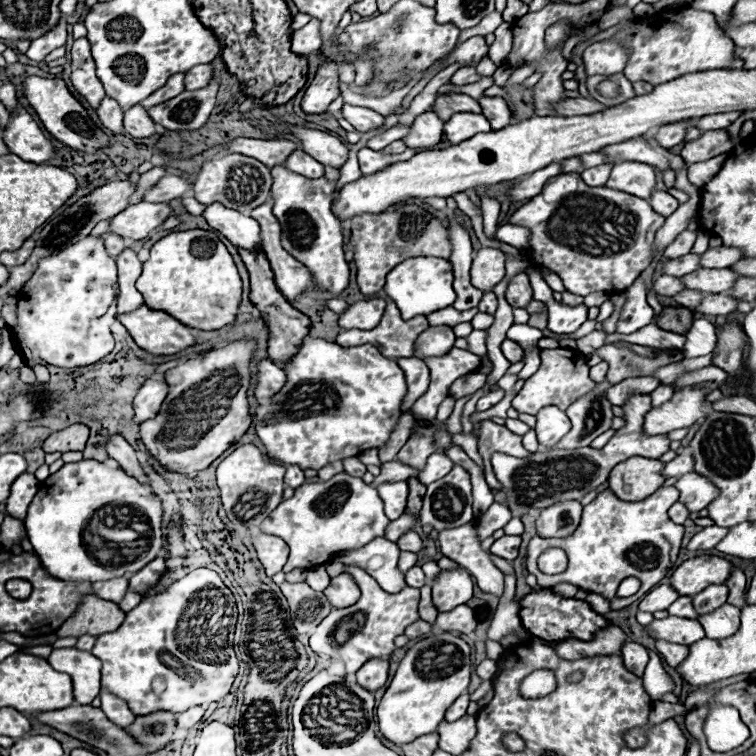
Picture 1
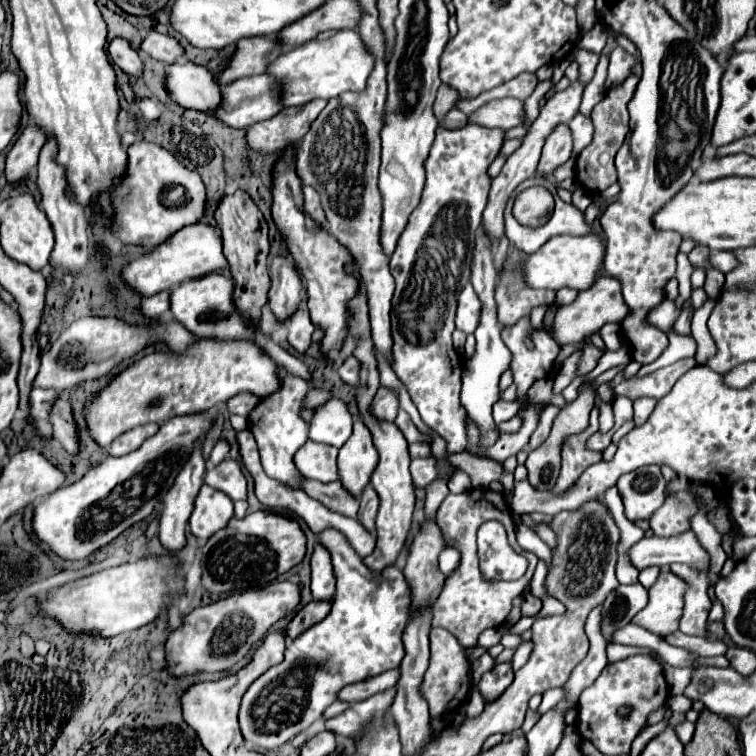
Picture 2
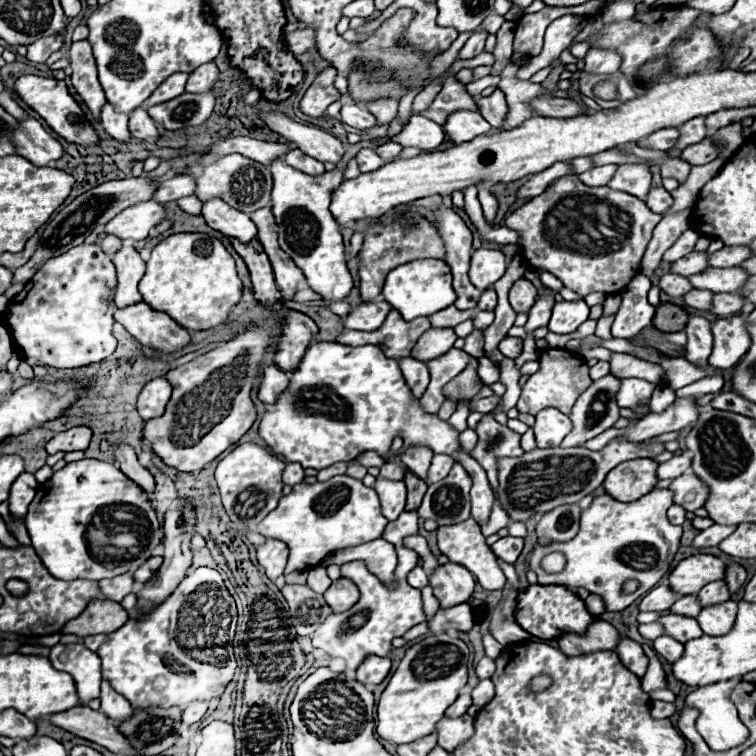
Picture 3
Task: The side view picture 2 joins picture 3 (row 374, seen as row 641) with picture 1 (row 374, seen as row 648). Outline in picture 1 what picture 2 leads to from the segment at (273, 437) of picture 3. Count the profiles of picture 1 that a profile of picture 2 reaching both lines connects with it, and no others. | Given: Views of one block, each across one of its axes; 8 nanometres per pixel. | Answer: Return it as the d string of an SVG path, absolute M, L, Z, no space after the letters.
M306 336L294 358L280 366L286 372L284 388L272 398L258 400L258 406L252 416L256 434L266 446L266 454L272 460L282 464L296 464L302 470L318 470L328 462L358 456L364 450L380 448L388 442L390 432L394 430L402 414L400 404L406 394L404 372L400 370L396 360L382 356L372 344L342 348L334 342Z

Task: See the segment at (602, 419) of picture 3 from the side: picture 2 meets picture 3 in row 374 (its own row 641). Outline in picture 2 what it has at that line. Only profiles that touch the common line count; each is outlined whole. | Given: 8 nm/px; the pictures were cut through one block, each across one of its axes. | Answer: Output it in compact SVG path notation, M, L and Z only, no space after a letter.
M642 584L618 586L614 592L606 596L606 600L602 602L600 632L608 644L612 642L614 632L630 624L630 620L646 606L646 600L648 600L648 592Z

